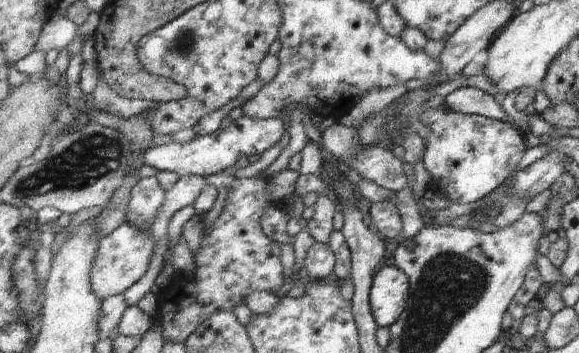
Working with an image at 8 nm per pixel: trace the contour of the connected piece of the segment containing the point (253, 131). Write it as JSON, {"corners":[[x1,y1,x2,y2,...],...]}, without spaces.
{"corners":[[245,115,224,129,217,129,205,136,196,136,189,143,173,142,160,146,151,146,146,151,145,161,148,165,157,170,169,170,176,173,179,177,186,175,198,175,207,177,216,173,221,173,229,168,239,166,239,155,261,155,267,149,275,147,283,135,285,135,286,125,279,118,269,118,258,120]]}

